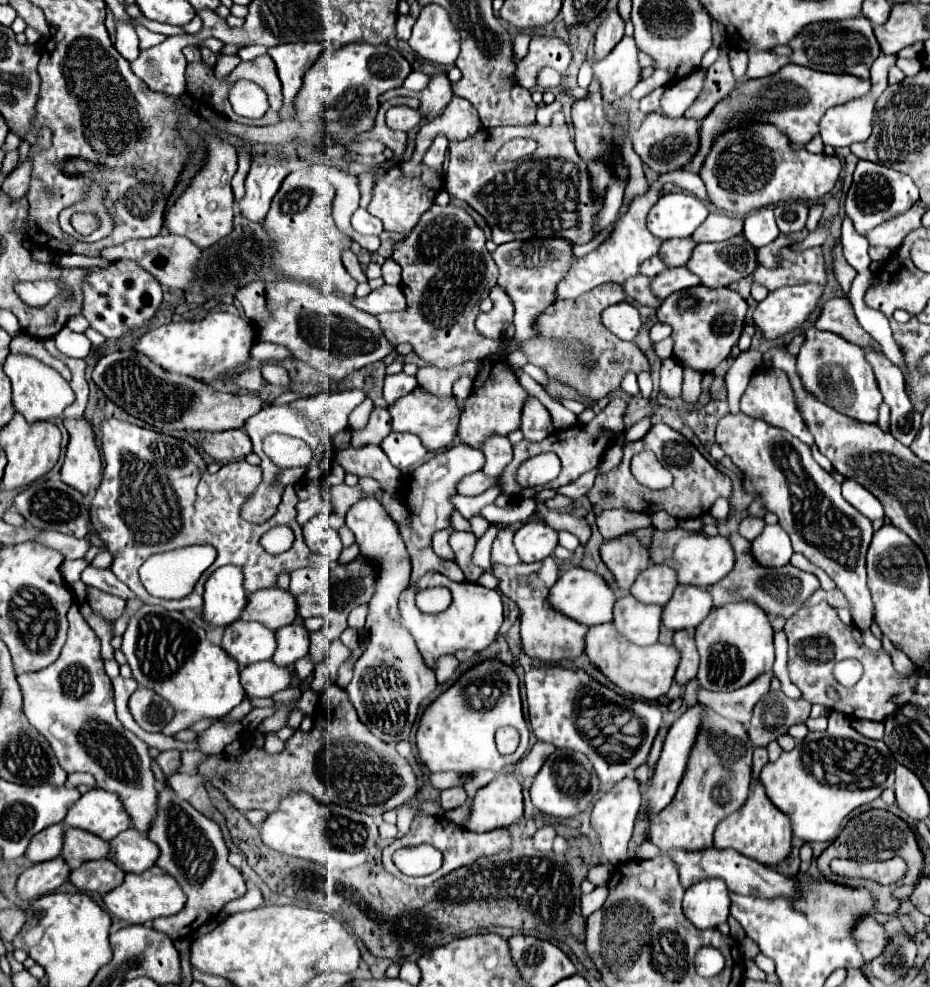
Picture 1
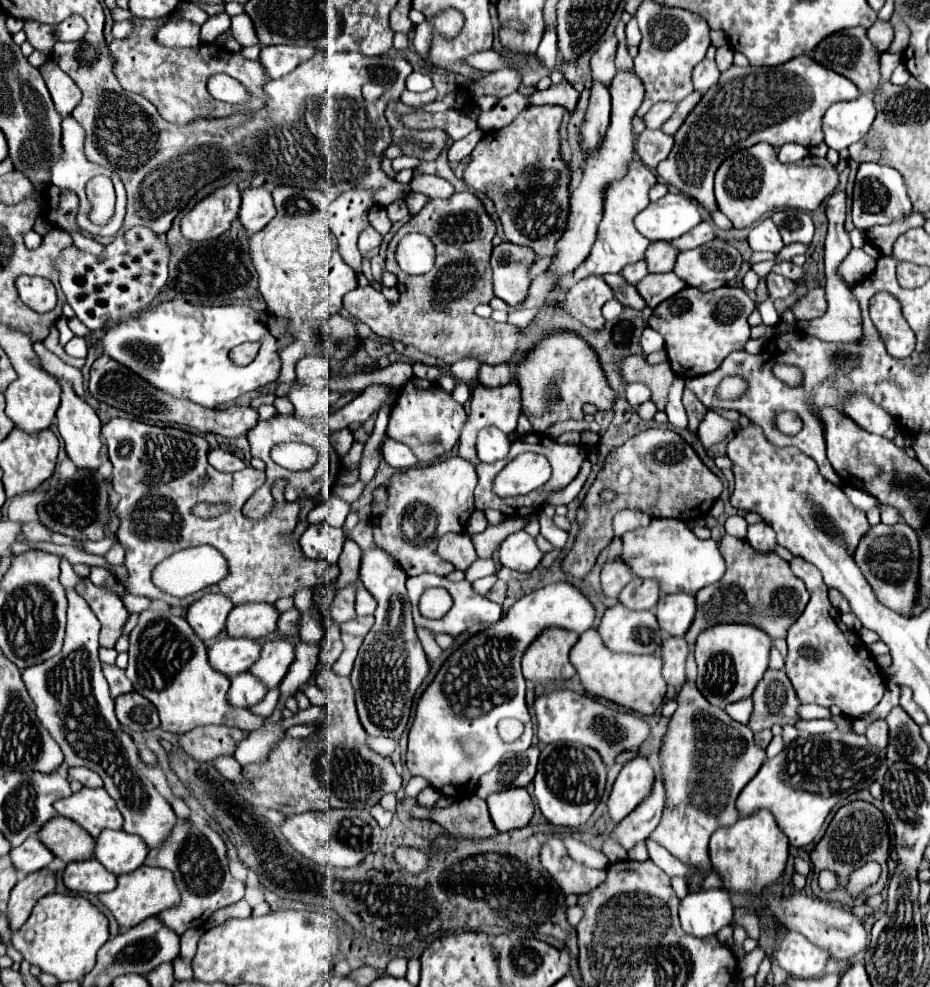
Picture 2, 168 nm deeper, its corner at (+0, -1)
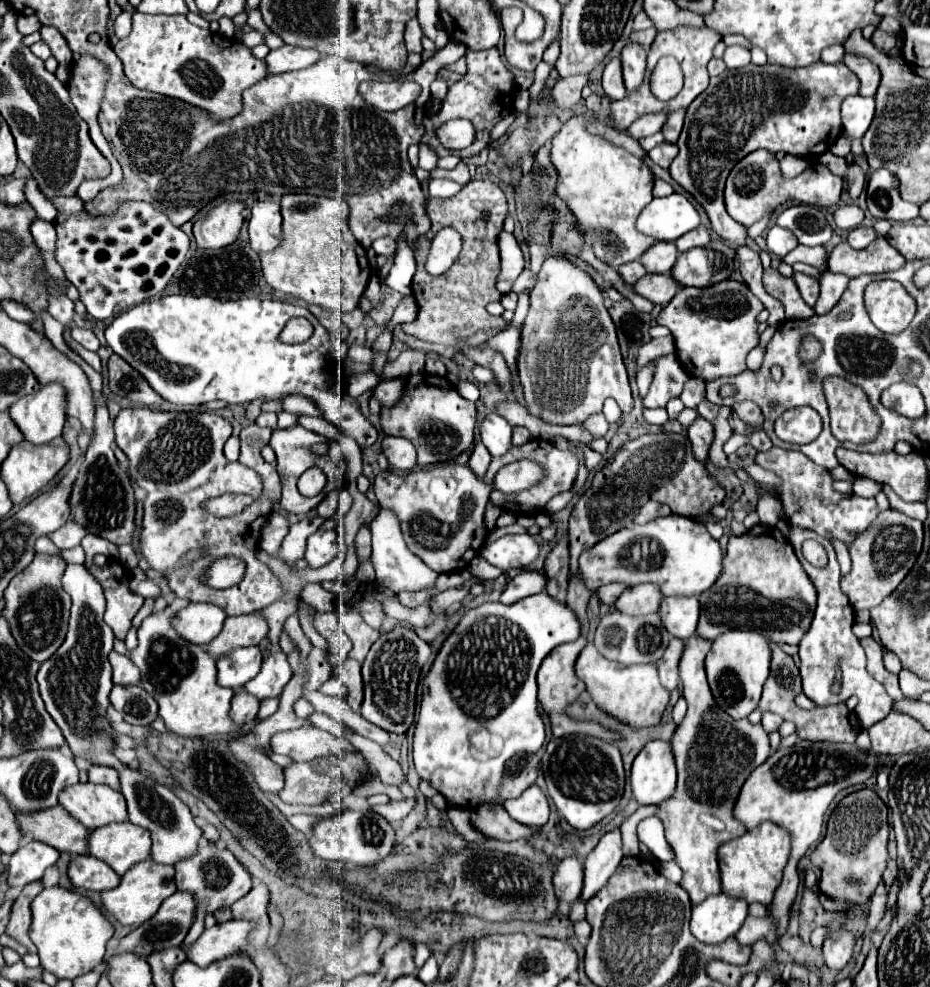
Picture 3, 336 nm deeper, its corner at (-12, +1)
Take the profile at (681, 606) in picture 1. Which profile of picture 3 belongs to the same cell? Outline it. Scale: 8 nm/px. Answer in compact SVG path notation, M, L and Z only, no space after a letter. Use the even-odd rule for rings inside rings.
M671 596L661 600L661 620L669 634L687 640L697 630L699 600L695 596Z

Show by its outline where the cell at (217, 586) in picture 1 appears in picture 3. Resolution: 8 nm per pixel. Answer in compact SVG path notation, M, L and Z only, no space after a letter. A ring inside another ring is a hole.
M191 602L187 608L175 614L171 624L185 640L195 644L209 644L213 638L219 636L225 618L227 614L211 602Z

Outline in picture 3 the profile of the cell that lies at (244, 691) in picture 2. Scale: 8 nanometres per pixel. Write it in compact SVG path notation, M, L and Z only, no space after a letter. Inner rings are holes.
M237 692L231 700L231 718L237 724L253 724L259 712L259 698L251 698L251 694Z

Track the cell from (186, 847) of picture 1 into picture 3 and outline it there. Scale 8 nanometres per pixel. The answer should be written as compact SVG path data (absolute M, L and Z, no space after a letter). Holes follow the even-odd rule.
M201 840L197 852L191 858L183 858L175 864L175 882L179 892L189 892L195 904L205 906L205 914L215 914L219 908L231 906L251 890L251 874L241 866L241 862L225 848L221 842Z

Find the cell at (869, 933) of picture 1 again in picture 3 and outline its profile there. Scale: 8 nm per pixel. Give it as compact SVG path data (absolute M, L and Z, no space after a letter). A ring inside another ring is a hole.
M839 928L831 932L823 942L823 956L827 966L833 970L843 970L853 958L855 944L857 944L857 938L851 930Z

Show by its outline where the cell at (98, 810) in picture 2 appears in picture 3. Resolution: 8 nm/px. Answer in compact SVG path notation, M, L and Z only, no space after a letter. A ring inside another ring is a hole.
M75 784L59 794L59 804L89 830L127 820L125 798L105 784Z

